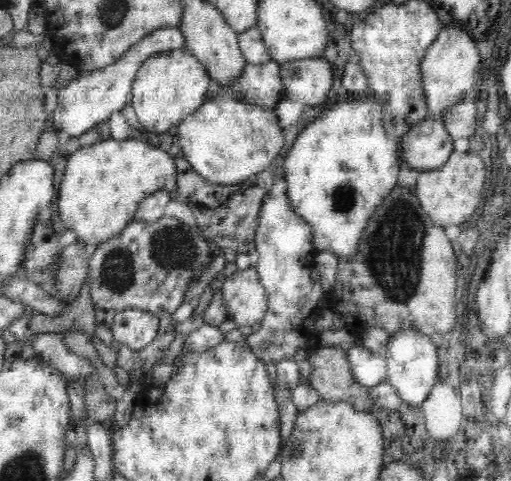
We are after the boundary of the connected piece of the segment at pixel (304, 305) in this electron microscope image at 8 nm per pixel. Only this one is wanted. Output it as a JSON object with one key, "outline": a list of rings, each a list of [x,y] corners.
{"outline":[[[287,195],[263,199],[254,247],[259,252],[256,270],[266,289],[268,308],[261,328],[255,332],[246,331],[246,341],[265,363],[291,359],[297,351],[305,351],[311,356],[319,347],[320,334],[315,323],[319,318],[319,302],[325,297],[320,282],[311,279],[311,269],[319,252],[312,243],[312,227],[307,227],[303,220],[292,210]]]}

